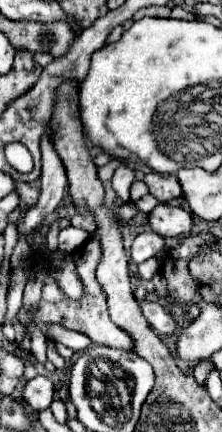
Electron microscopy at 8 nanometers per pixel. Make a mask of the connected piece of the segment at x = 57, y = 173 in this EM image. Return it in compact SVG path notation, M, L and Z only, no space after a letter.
M42 135L40 141L42 151L42 175L40 175L40 199L34 207L30 207L18 223L18 233L30 235L40 223L58 207L60 199L66 193L66 169L62 159L58 157L54 145L50 145L50 137Z

